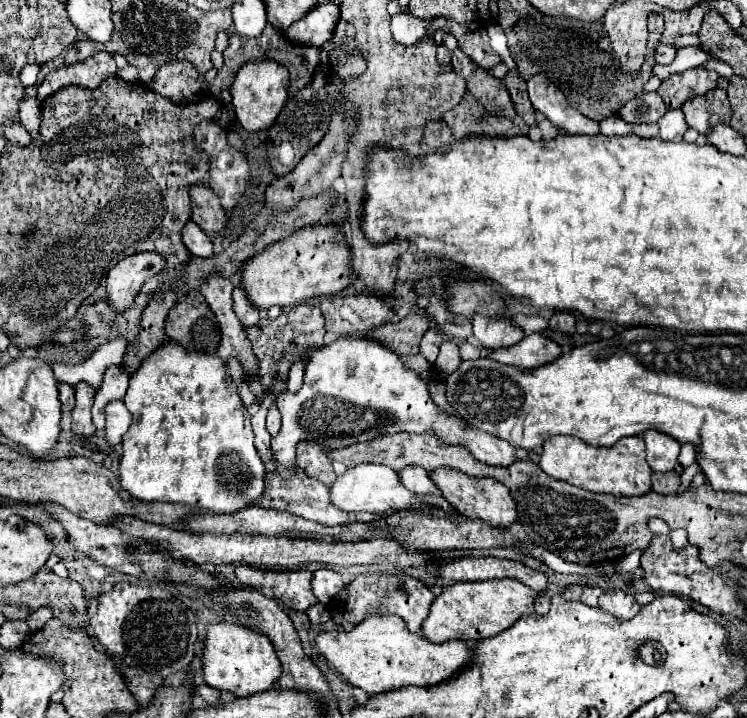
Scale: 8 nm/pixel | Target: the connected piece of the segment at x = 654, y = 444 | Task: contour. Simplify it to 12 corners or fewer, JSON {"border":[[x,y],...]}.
{"border":[[656,430],[642,434],[646,462],[654,472],[676,466],[680,444]]}

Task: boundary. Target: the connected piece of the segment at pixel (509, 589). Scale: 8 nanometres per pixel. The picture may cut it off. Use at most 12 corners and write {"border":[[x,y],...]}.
{"border":[[514,578],[456,582],[432,602],[430,642],[480,642],[534,612]]}

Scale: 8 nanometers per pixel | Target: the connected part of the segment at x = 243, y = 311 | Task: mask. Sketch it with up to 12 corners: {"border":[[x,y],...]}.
{"border":[[234,286],[234,312],[244,328],[260,320],[244,286]]}

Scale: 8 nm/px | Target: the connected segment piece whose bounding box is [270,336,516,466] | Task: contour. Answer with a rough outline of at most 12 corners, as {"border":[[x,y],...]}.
{"border":[[370,336],[312,352],[276,398],[272,438],[292,466],[324,450],[432,430],[476,460],[514,448],[442,412],[428,380]]}

